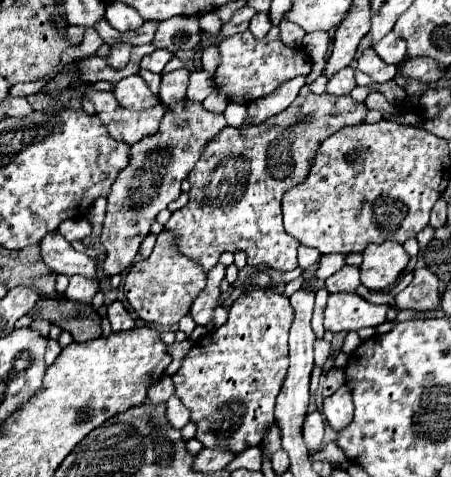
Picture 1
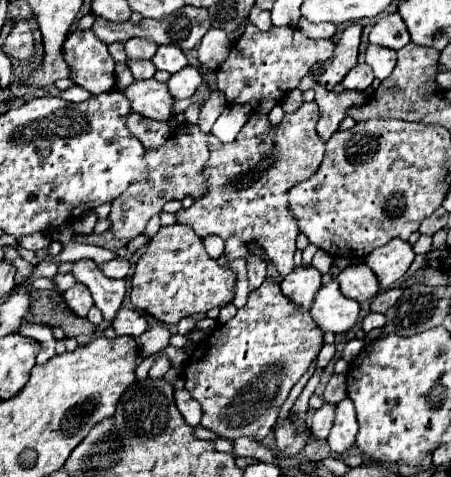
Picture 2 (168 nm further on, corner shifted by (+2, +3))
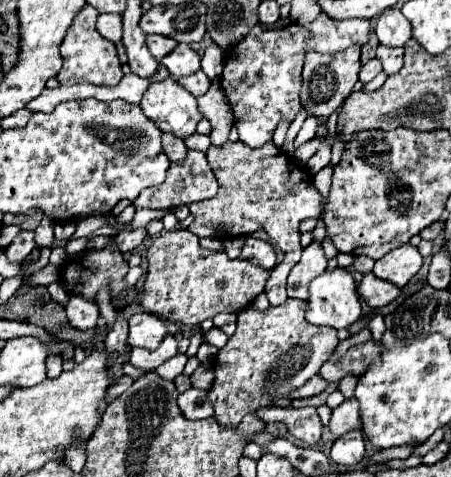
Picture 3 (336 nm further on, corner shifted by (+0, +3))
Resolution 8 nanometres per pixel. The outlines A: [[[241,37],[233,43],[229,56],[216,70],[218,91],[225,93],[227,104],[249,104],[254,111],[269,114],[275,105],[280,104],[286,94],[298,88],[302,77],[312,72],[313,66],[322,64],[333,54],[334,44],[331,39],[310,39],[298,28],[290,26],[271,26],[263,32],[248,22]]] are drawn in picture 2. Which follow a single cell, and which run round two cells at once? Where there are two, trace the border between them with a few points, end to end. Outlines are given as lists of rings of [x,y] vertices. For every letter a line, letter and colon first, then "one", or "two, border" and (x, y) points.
A: one

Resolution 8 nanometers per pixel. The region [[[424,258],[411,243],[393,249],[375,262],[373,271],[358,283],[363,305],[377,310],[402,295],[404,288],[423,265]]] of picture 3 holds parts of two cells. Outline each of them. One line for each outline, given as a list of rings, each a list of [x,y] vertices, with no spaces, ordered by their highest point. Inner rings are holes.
[[[406,243],[378,259],[372,272],[378,279],[404,288],[417,275],[423,265],[423,260],[418,247]]]
[[[373,272],[364,275],[358,283],[358,292],[363,305],[375,310],[389,305],[403,293],[397,285],[378,279]]]

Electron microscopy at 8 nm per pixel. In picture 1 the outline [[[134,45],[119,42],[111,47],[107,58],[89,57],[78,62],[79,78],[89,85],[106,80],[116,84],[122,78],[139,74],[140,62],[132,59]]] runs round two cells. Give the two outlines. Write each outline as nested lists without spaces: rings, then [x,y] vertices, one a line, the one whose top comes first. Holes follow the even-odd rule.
[[[119,42],[111,47],[110,54],[107,56],[107,63],[115,70],[121,70],[127,66],[132,59],[132,49],[134,45],[130,43]]]
[[[99,57],[84,58],[78,62],[78,67],[79,78],[85,85],[96,83],[100,80],[116,84],[122,78],[139,74],[140,72],[140,62],[135,62],[133,59],[130,59],[127,66],[121,70],[112,69],[106,58]]]

